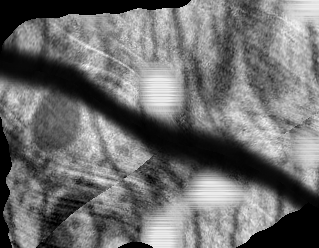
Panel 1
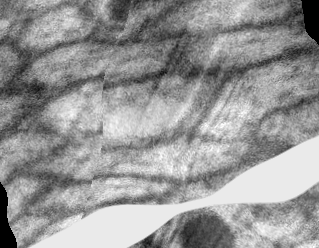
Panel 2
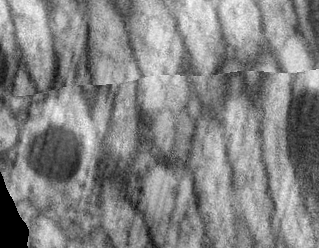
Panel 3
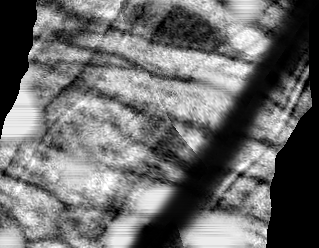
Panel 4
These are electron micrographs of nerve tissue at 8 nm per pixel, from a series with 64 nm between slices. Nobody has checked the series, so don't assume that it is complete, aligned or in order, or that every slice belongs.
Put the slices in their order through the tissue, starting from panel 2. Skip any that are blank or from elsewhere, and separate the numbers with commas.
2, 3, 4, 1

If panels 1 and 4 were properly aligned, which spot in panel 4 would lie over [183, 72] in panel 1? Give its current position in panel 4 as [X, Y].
[110, 53]

